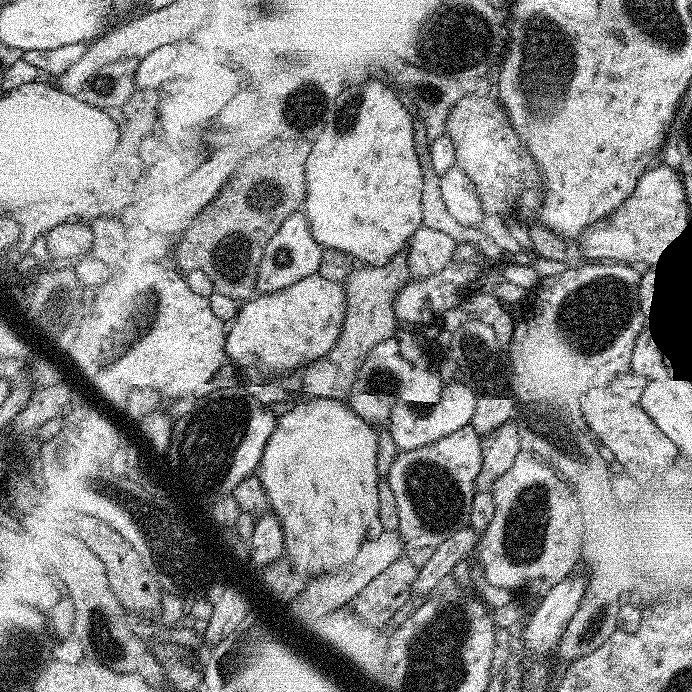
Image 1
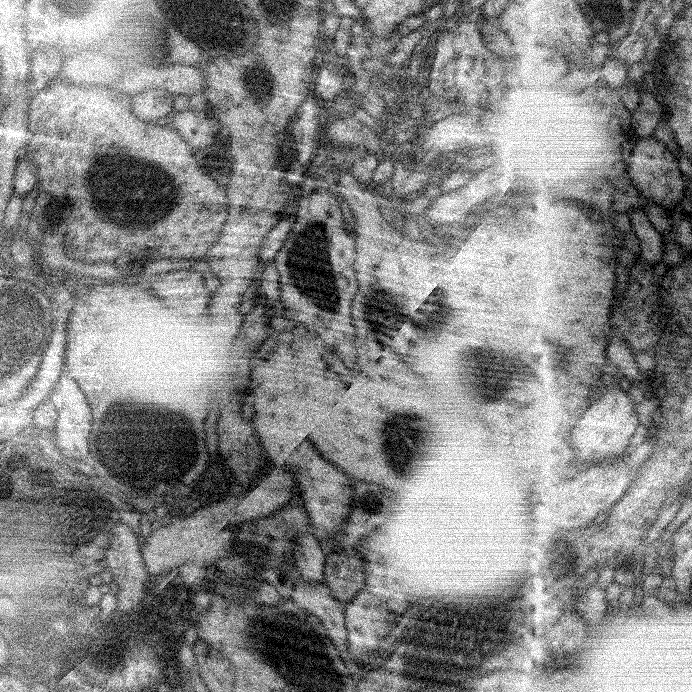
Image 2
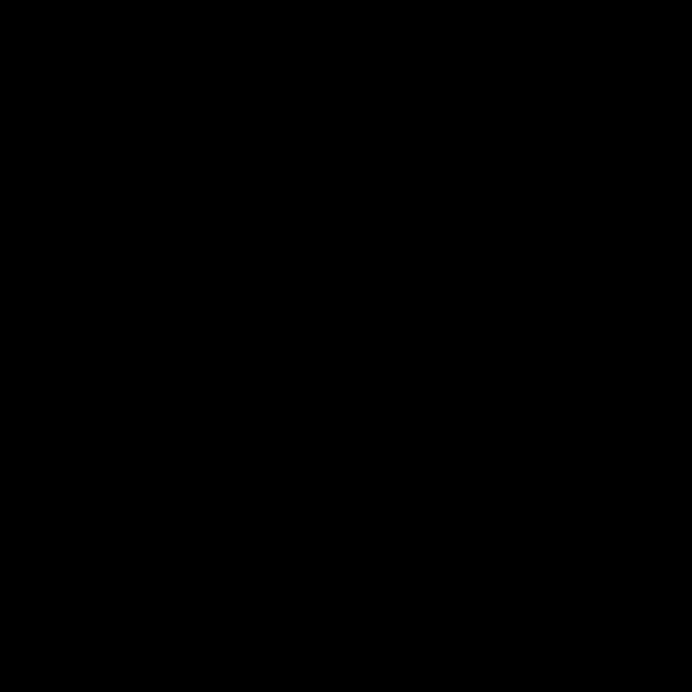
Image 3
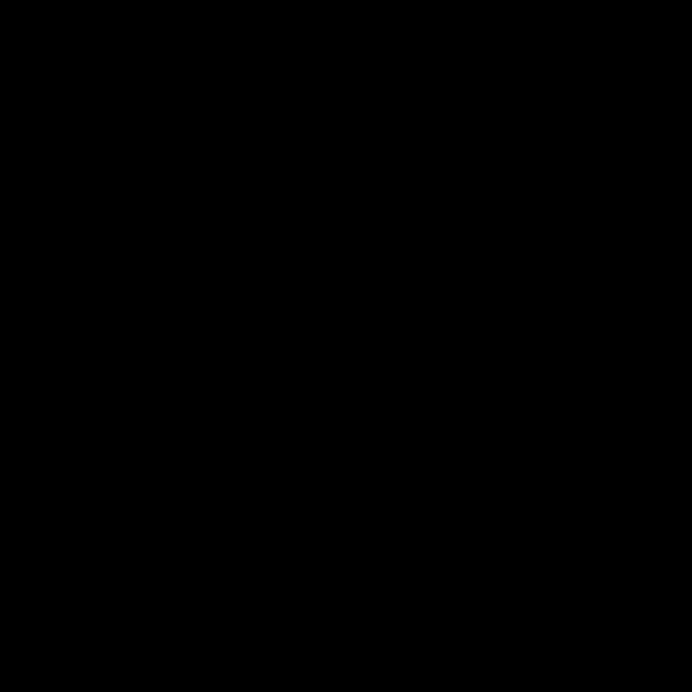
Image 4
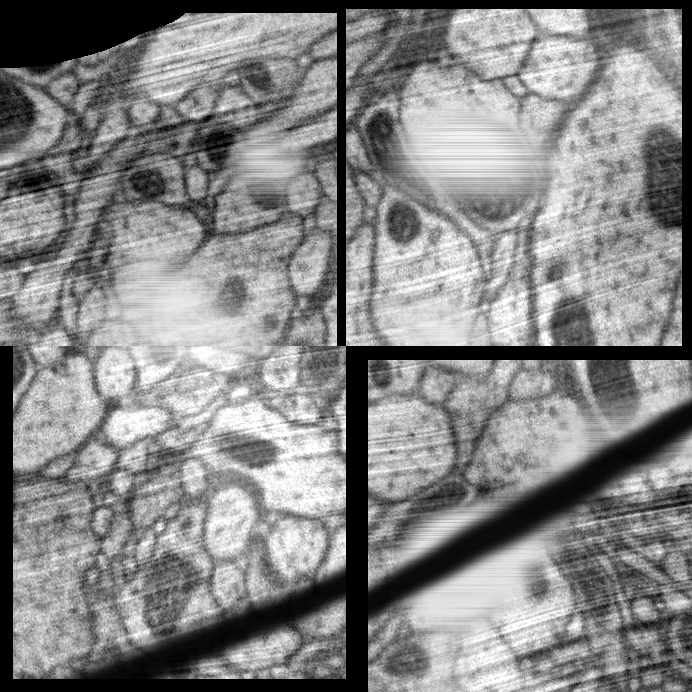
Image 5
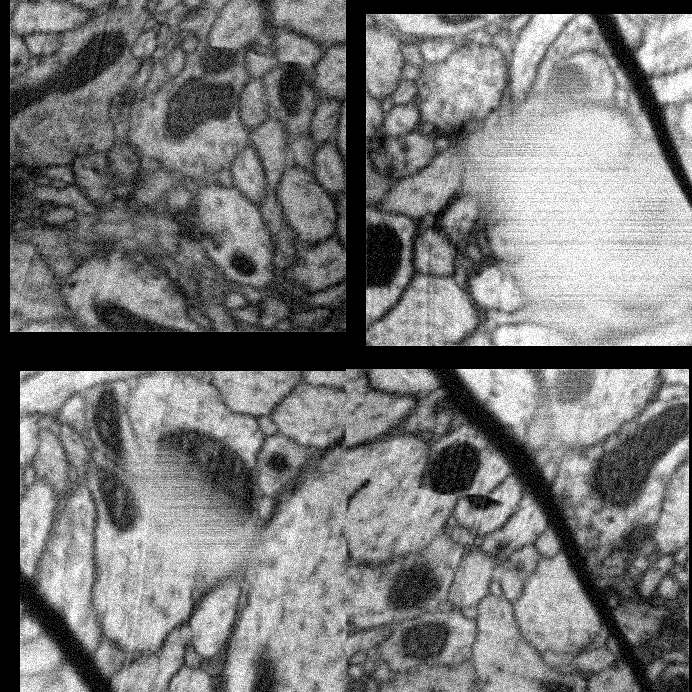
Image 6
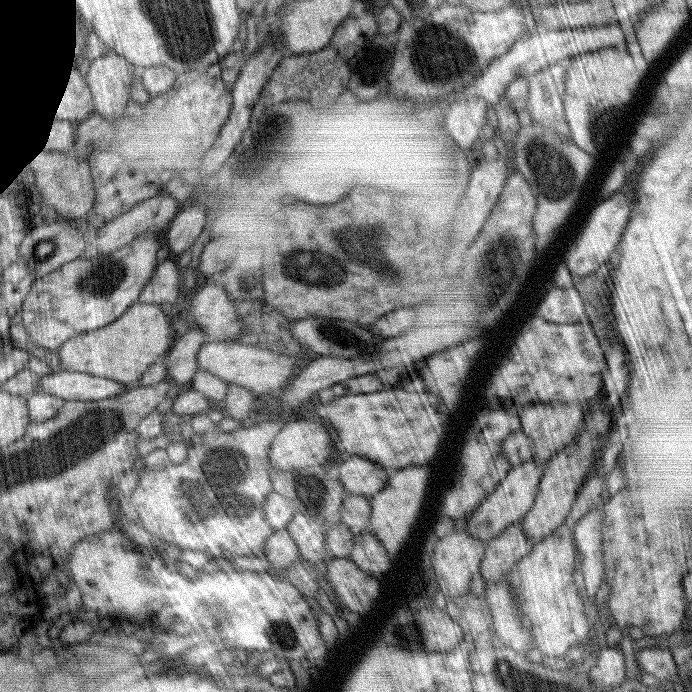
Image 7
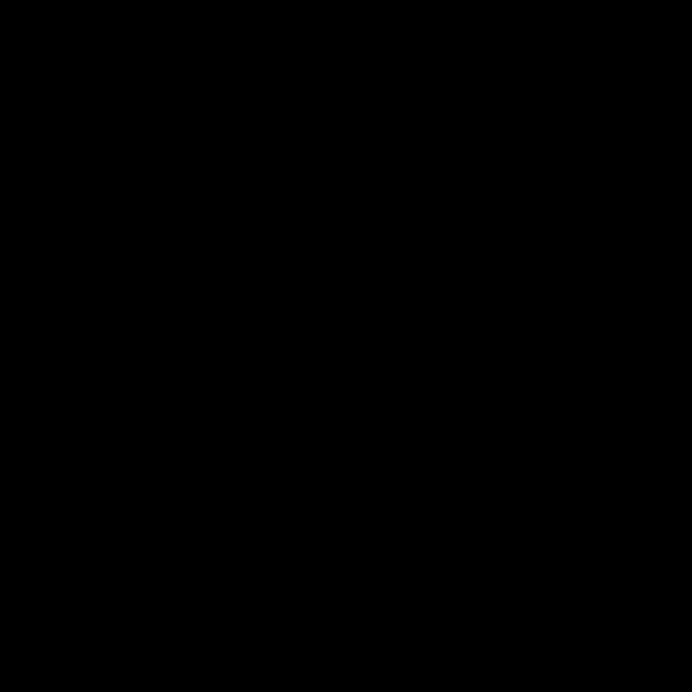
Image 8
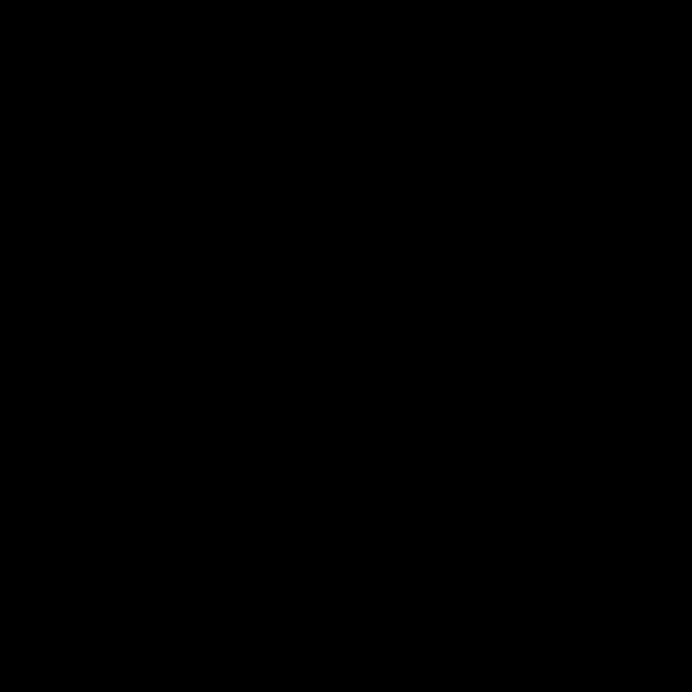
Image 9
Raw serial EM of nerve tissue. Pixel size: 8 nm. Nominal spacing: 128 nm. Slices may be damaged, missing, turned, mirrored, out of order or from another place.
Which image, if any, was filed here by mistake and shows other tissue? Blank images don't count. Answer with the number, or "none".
2

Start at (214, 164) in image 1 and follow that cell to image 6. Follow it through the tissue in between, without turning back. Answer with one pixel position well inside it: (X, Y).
(32, 525)

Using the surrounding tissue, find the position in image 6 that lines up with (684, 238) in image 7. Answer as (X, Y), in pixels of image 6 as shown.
(301, 601)

